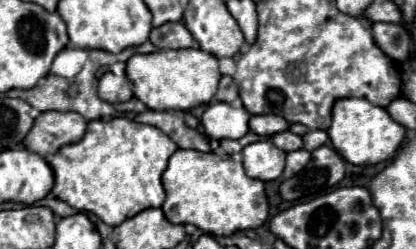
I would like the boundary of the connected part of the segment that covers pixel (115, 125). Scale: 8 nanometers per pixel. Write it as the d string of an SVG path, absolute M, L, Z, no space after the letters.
M128 117L90 121L78 143L64 145L50 157L56 179L52 193L70 207L94 213L104 223L116 227L148 207L162 207L166 199L162 173L176 149L176 143L160 129Z

